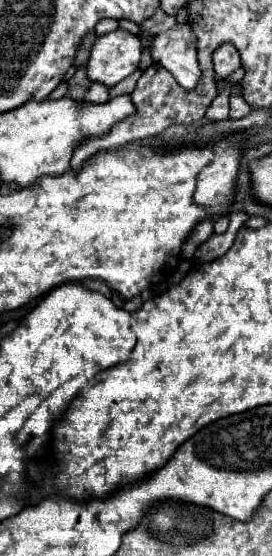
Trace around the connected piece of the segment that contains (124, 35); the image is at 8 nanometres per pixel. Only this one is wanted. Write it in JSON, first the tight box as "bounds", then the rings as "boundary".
{"bounds":[87,29,143,87],"boundary":[[[117,29],[97,37],[91,59],[87,63],[87,77],[107,87],[117,85],[139,67],[143,45],[139,35]]]}

